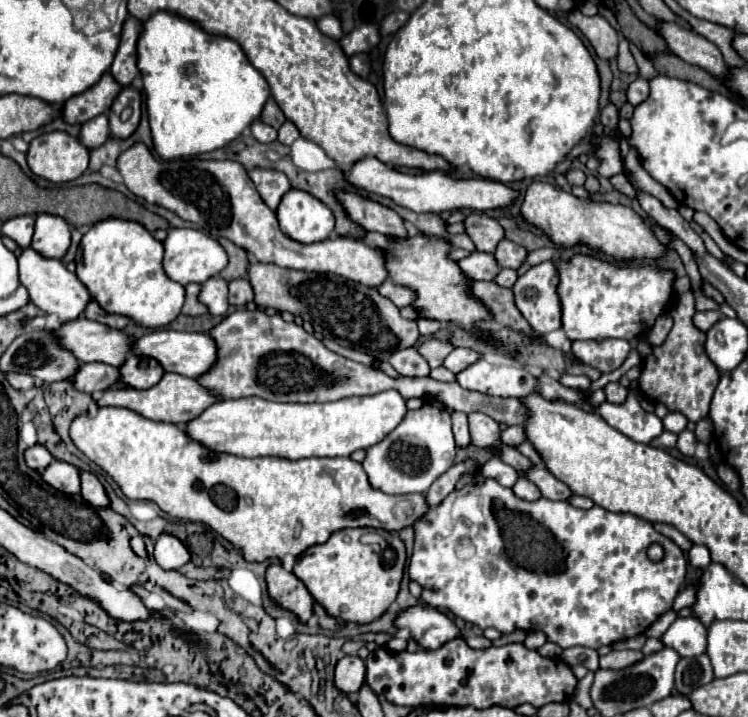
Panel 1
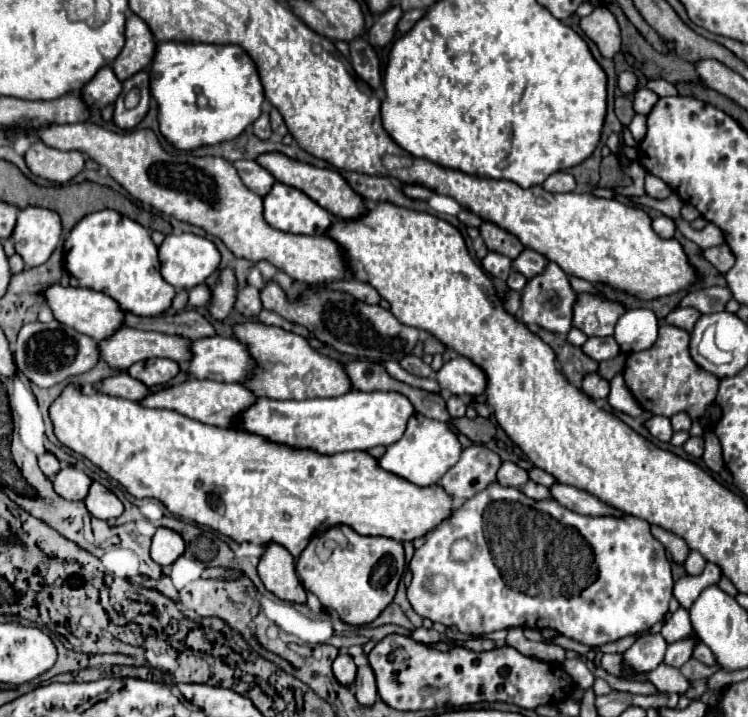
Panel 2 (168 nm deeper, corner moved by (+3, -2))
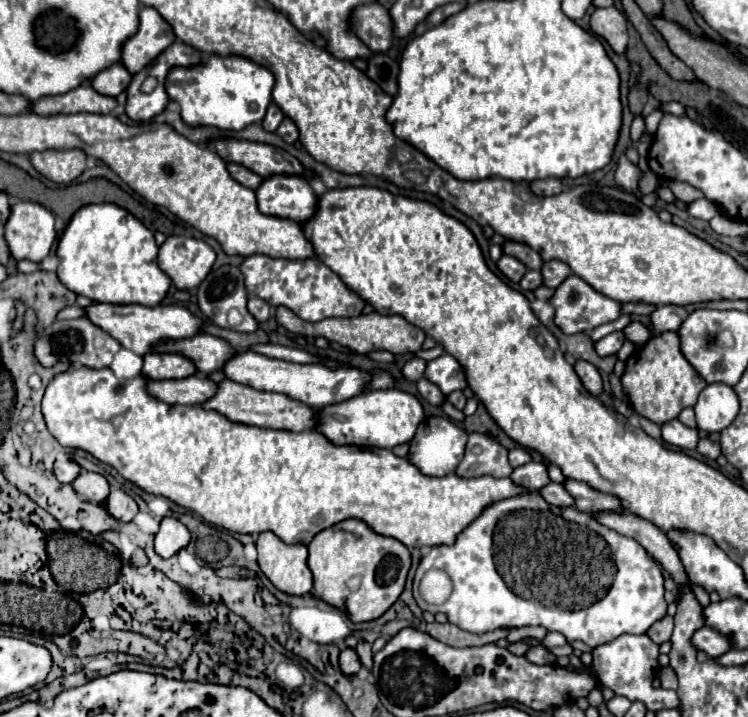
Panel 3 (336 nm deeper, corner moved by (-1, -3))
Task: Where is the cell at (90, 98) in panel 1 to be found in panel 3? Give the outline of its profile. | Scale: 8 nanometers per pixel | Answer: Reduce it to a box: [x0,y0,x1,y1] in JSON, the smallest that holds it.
[92,63,132,97]

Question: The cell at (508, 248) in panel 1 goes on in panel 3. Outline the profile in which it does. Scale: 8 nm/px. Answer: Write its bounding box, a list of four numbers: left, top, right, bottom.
[540,261,570,289]

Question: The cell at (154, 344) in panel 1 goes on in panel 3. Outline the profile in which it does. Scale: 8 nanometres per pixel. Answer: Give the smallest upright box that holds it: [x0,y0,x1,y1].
[222,351,370,407]

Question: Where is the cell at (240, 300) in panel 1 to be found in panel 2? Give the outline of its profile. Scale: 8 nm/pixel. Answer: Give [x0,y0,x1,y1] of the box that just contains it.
[236,286,262,318]

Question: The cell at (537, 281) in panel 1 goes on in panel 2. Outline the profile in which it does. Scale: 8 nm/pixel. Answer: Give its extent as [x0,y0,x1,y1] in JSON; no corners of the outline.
[522,262,576,334]

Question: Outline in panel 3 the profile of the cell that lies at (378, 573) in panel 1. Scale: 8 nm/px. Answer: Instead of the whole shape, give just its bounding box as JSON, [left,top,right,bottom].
[308,519,410,623]

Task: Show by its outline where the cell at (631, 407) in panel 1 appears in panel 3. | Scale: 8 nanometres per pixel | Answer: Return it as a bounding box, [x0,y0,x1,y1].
[662,419,698,449]

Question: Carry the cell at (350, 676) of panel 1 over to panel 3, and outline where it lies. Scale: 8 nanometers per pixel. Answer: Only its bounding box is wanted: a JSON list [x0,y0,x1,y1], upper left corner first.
[340,649,360,675]

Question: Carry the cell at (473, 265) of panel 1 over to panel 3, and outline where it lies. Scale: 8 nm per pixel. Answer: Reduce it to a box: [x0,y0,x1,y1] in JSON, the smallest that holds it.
[496,255,528,283]

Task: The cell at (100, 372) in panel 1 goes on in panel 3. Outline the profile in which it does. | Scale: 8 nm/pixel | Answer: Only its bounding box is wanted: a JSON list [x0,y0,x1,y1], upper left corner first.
[146,375,216,405]

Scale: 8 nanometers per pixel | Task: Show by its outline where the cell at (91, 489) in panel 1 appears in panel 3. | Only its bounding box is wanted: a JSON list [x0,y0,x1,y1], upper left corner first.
[106,489,138,521]

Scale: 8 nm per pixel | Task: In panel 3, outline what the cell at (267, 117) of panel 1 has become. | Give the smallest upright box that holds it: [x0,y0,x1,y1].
[276,117,298,143]

